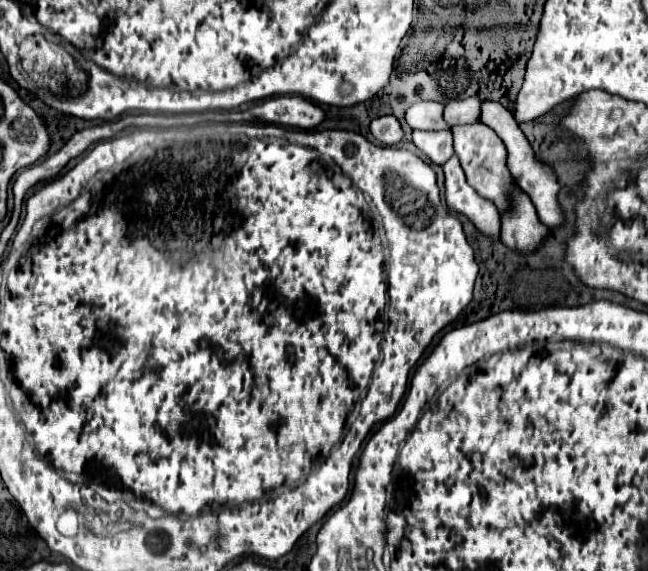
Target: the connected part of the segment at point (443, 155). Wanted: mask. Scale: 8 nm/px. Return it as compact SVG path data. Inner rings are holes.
M414 131L412 143L436 165L444 165L454 155L450 131Z

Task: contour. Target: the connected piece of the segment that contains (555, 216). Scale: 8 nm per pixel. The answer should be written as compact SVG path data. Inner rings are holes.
M484 101L482 103L482 123L486 123L490 129L494 129L498 133L498 137L504 141L506 149L508 149L508 169L512 173L512 177L516 177L520 189L530 197L530 201L536 207L538 219L550 227L550 229L558 229L564 225L564 209L558 201L558 193L560 193L560 183L558 177L554 173L554 167L540 161L532 149L532 145L528 143L526 135L520 131L520 127L516 125L514 115L500 103L494 101Z

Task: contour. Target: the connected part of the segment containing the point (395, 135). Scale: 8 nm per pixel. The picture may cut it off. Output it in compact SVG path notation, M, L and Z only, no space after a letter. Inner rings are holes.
M384 115L378 117L370 123L370 133L382 143L382 145L396 145L404 133L400 127L400 121L394 115Z

